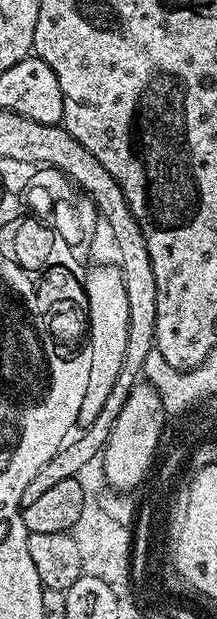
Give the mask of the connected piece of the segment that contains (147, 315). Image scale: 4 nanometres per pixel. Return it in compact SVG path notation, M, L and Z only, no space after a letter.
M99 171L99 179L87 179L87 183L91 183L91 187L99 187L99 202L95 204L95 207L98 214L108 220L110 226L114 228L115 236L118 236L118 244L122 248L124 263L127 267L128 291L131 294L131 342L126 346L123 375L120 375L118 382L114 382L115 391L112 392L111 399L98 404L96 419L93 423L82 428L78 432L79 436L76 437L75 435L62 450L59 450L52 457L47 465L36 473L36 476L26 486L25 493L21 496L23 507L28 507L32 501L41 498L52 485L58 485L60 481L69 481L82 476L82 471L94 459L96 462L102 456L103 448L107 446L111 436L113 425L117 421L121 409L125 407L129 393L135 388L143 370L145 357L150 353L155 342L155 282L153 281L153 269L149 261L149 253L143 240L143 230L140 229L139 222L133 217L133 213L129 209L127 198L123 196L123 190L117 185L117 181L113 181L111 174L107 171Z

